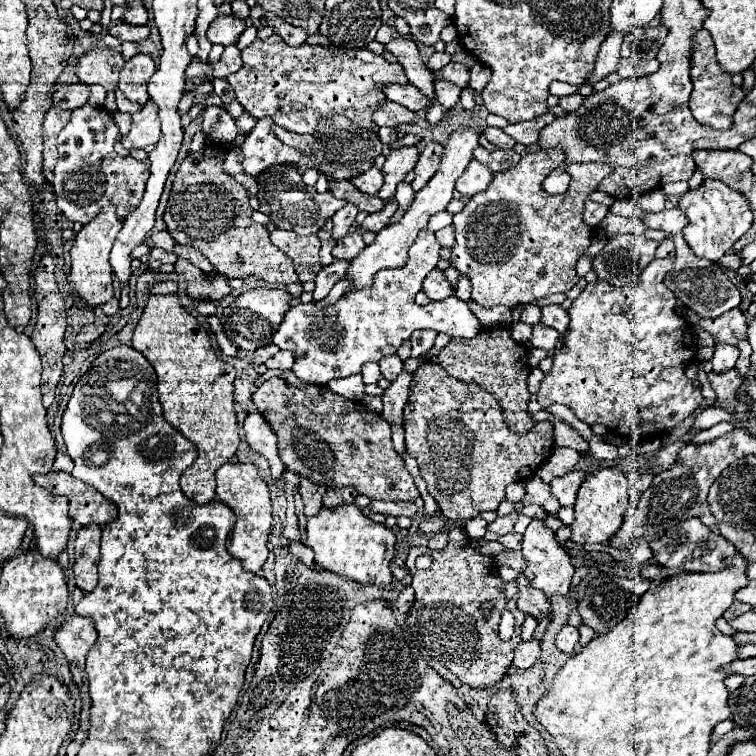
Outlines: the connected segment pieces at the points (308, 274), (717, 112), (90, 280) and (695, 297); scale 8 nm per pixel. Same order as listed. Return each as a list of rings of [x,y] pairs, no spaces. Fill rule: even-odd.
[[[274,229],[270,233],[272,243],[284,251],[296,265],[296,273],[300,277],[302,283],[306,281],[314,281],[318,271],[322,269],[320,265],[320,239],[316,235],[296,235],[292,231],[282,231],[282,229]]]
[[[706,29],[698,31],[694,37],[694,51],[692,51],[692,83],[694,91],[690,97],[690,111],[694,119],[702,125],[710,125],[714,129],[728,129],[732,127],[732,117],[736,113],[736,107],[740,105],[740,99],[744,99],[744,91],[740,87],[734,87],[732,77],[720,67],[714,53],[714,43],[710,39],[710,33]]]
[[[108,205],[90,223],[86,223],[74,239],[74,245],[72,245],[72,251],[70,251],[72,283],[78,291],[78,295],[82,299],[86,299],[88,305],[92,305],[92,307],[104,305],[104,303],[112,301],[112,297],[114,297],[114,293],[112,293],[114,291],[114,287],[112,287],[112,267],[108,263],[108,255],[110,255],[114,237],[120,231],[120,227],[122,227],[122,219],[116,217],[116,207]]]
[[[682,233],[672,237],[676,243],[676,261],[674,261],[674,271],[666,275],[664,283],[668,285],[668,289],[672,289],[672,293],[692,311],[696,311],[702,319],[716,319],[718,315],[728,313],[730,309],[738,307],[742,297],[738,287],[730,281],[728,271],[708,259],[700,259],[696,255],[692,255],[688,243],[684,241]]]

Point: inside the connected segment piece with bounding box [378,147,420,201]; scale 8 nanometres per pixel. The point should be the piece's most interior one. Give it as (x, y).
(400, 162)

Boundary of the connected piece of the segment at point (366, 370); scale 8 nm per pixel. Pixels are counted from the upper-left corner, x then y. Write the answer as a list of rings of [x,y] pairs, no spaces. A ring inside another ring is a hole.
[[[364,363],[364,367],[362,367],[362,379],[364,379],[366,385],[370,385],[370,383],[378,383],[378,381],[382,379],[378,363]]]

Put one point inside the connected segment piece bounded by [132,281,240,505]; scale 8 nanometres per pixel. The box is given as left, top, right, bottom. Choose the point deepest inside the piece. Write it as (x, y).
(196, 391)

